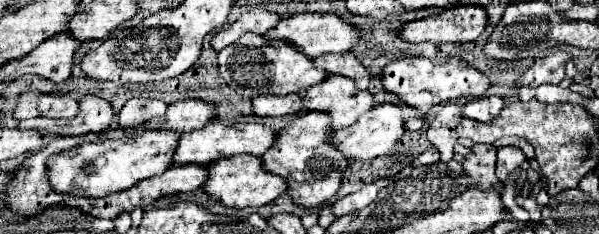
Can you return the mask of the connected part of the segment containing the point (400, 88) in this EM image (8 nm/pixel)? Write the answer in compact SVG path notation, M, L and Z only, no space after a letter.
M410 57L402 61L392 61L386 65L382 73L384 89L396 93L406 105L412 105L420 109L422 113L428 113L428 109L436 103L456 99L456 97L482 97L486 89L490 87L490 81L486 73L474 69L460 57L436 57L436 59L426 59L426 57Z

